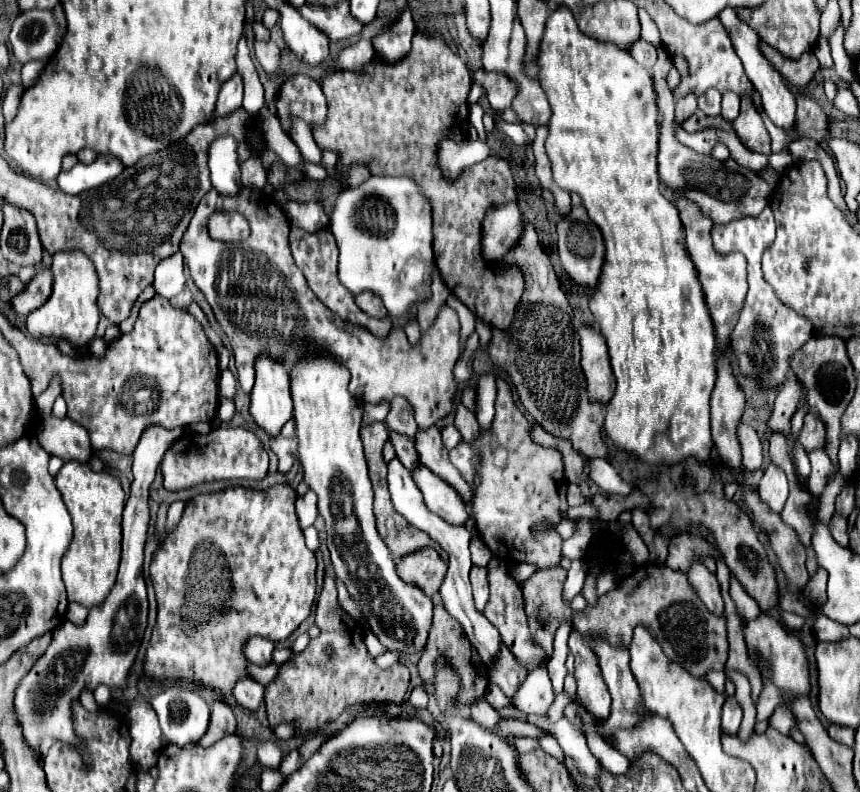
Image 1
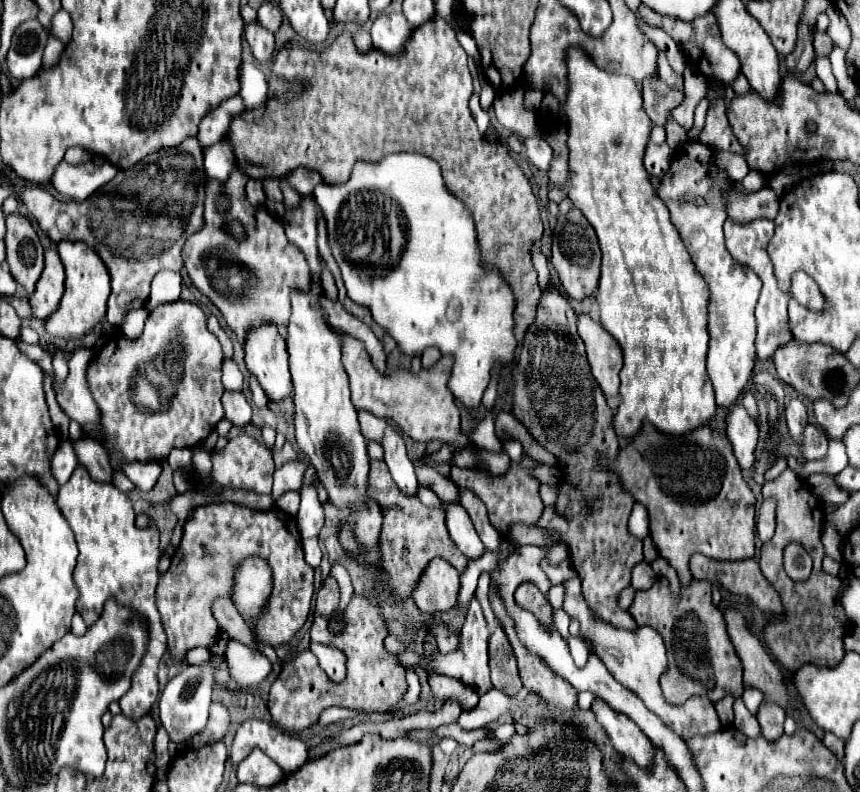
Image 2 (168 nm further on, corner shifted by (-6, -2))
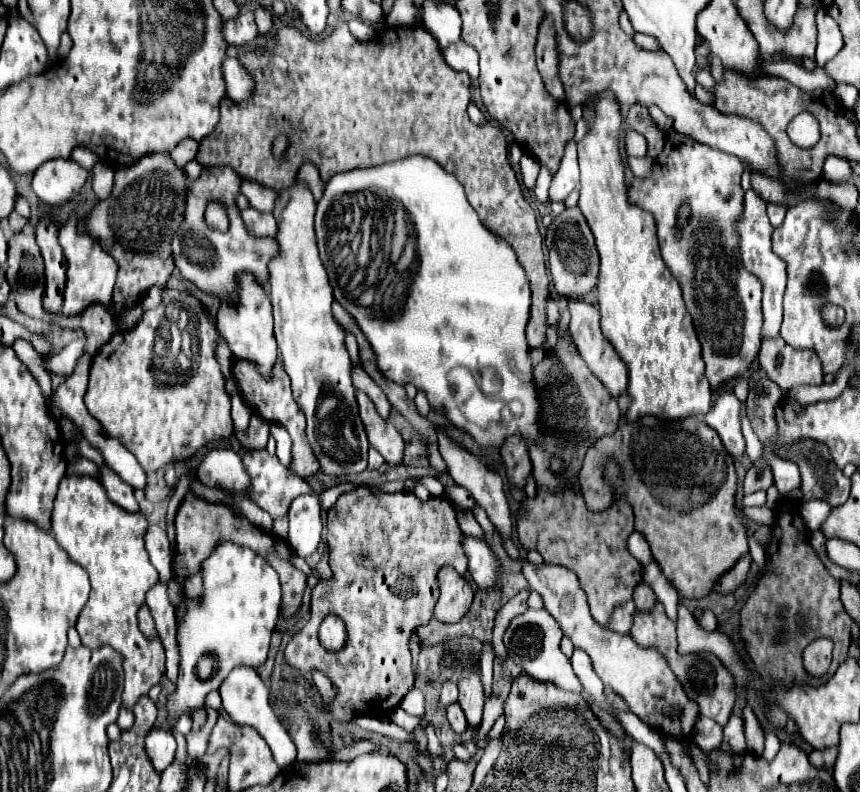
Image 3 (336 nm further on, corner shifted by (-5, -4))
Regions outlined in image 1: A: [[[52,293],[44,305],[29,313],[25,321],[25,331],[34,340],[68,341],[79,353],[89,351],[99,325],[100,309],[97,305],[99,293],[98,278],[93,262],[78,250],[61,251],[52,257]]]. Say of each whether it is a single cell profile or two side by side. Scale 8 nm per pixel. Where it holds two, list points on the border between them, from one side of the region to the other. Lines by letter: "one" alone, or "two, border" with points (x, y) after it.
A: one

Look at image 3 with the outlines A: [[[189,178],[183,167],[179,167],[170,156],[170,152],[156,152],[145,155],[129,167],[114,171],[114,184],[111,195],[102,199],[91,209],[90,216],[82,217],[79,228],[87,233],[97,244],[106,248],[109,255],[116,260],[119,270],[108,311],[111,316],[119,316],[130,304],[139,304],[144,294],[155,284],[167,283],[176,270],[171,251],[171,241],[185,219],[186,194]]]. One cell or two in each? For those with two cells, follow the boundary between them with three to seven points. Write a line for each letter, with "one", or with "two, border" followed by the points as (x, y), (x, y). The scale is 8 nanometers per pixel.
A: one

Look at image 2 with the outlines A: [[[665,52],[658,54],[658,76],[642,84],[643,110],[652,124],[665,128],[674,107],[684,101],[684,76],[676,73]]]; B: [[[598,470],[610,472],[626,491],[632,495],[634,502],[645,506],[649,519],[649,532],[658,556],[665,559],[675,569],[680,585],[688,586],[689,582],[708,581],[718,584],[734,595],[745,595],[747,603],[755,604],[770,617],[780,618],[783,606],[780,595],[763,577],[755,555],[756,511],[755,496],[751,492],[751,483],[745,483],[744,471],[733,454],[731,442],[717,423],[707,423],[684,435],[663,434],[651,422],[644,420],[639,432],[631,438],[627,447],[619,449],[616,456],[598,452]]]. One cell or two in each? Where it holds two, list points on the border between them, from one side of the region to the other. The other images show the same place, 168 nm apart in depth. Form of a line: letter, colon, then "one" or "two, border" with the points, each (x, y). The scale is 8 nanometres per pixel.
A: two, border (658, 76), (672, 88), (683, 90)
B: two, border (753, 558), (715, 560), (700, 552), (695, 552), (688, 562), (691, 576), (694, 579)

